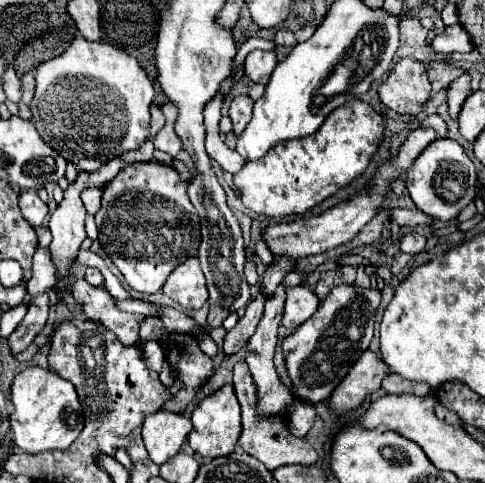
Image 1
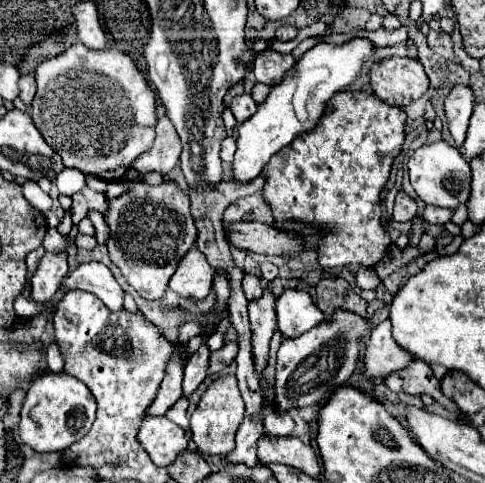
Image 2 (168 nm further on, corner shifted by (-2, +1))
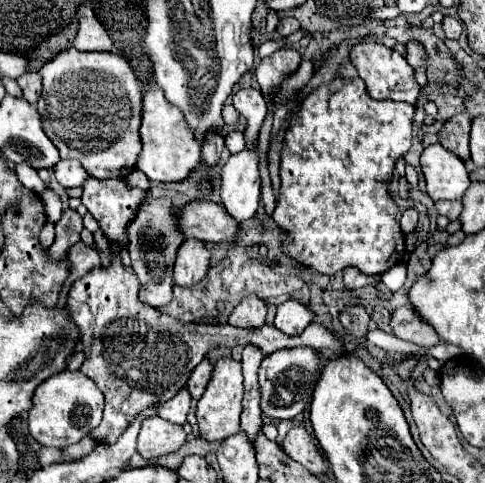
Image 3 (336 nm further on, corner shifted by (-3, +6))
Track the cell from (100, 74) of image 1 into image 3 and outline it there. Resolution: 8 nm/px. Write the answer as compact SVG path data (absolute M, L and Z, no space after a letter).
M75 47L57 53L41 67L43 95L37 101L43 119L43 131L59 149L61 159L77 159L89 177L109 179L127 177L141 153L141 83L135 77L127 59L109 51L77 51Z

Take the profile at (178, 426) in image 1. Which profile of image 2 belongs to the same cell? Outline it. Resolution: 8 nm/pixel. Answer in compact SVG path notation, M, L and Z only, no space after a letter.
M146 416L140 426L138 440L158 466L172 464L188 444L186 430L170 422L166 416Z

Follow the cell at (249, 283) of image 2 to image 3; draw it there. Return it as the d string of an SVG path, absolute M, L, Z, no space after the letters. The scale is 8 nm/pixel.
M249 295L239 303L239 307L233 309L233 313L229 315L229 325L243 329L259 329L261 325L265 325L265 313L265 303L255 295Z

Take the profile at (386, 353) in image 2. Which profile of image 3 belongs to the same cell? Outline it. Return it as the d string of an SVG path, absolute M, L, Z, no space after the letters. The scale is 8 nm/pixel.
M411 305L399 307L393 313L391 329L399 339L413 341L421 347L433 347L441 341L441 337L437 337L437 333L433 333L433 329L429 329L429 325L421 321L421 317L417 317L417 311Z

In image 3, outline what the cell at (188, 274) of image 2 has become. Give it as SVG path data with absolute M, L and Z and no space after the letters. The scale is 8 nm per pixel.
M197 239L183 241L177 253L175 269L173 269L175 285L191 287L205 277L207 269L209 269L209 251L205 243Z

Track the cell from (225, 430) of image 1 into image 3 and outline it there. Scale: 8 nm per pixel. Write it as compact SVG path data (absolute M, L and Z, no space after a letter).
M223 357L215 363L213 375L207 383L203 397L197 401L197 421L201 437L207 441L223 441L233 433L239 433L239 415L241 415L241 399L243 399L243 377L241 363L233 357Z

